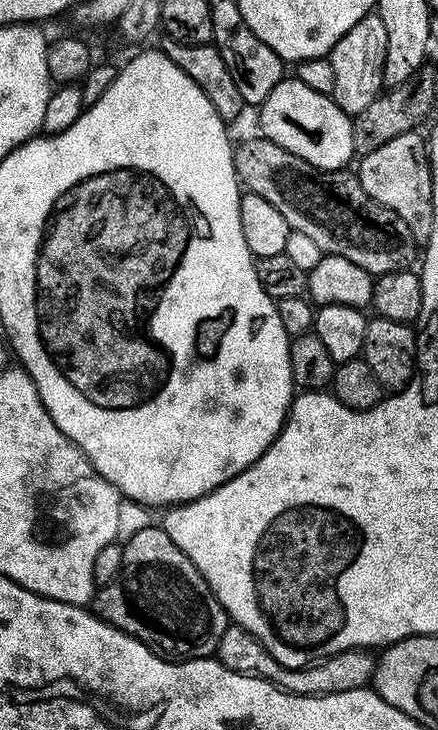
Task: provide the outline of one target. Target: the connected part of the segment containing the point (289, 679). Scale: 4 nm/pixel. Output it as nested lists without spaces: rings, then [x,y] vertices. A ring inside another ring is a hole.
[[[229,623],[226,634],[222,634],[222,642],[218,642],[216,647],[215,659],[219,660],[222,666],[238,674],[268,680],[272,684],[277,684],[282,691],[295,696],[325,696],[326,694],[342,694],[346,690],[367,688],[372,679],[372,671],[376,668],[373,653],[368,650],[334,654],[327,660],[309,664],[306,668],[287,668],[277,662],[274,654],[270,654],[270,650],[266,650],[266,646],[262,646],[262,642],[254,638],[254,634],[242,630],[242,626],[233,623]]]

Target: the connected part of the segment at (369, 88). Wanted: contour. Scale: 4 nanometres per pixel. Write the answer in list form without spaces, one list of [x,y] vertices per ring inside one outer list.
[[[369,14],[362,22],[354,22],[342,38],[333,46],[330,59],[334,66],[334,88],[331,97],[347,116],[357,116],[374,98],[379,96],[384,83],[384,63],[386,62],[386,26],[378,14]]]

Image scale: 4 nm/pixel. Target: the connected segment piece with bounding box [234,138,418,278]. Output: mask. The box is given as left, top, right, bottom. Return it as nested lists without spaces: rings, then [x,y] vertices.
[[[257,138],[248,140],[244,145],[237,147],[234,152],[236,161],[236,177],[247,191],[259,194],[272,203],[292,231],[308,235],[320,247],[321,253],[329,256],[350,258],[354,266],[362,266],[373,278],[379,278],[391,272],[403,272],[411,269],[418,260],[418,245],[414,234],[410,234],[410,226],[394,214],[394,210],[386,210],[374,198],[362,190],[359,175],[348,173],[348,170],[323,173],[320,169],[310,166],[302,158],[290,154],[290,150],[282,150],[273,140]]]

